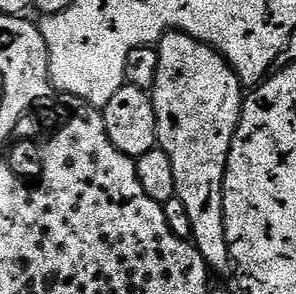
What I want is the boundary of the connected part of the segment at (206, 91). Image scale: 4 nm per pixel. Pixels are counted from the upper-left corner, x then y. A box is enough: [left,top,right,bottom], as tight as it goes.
[149,32,245,273]

